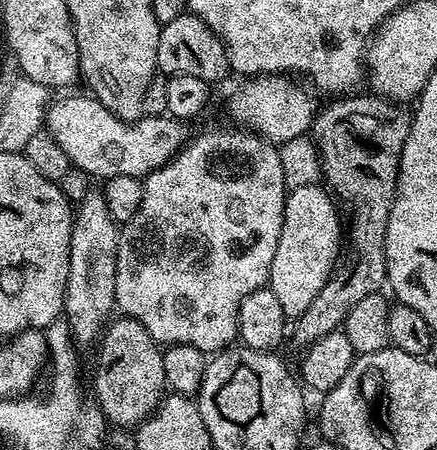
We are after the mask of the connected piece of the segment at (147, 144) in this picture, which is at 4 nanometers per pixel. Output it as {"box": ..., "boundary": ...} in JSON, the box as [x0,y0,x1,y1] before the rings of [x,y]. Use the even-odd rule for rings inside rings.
{"box":[45,96,185,180],"boundary":[[[93,96],[86,97],[63,98],[60,102],[52,101],[47,108],[45,130],[46,133],[52,134],[57,144],[61,144],[63,151],[71,157],[72,167],[90,174],[92,179],[106,180],[125,175],[141,180],[157,168],[164,166],[182,149],[185,142],[180,128],[182,125],[173,118],[166,115],[144,116],[136,122],[127,123],[112,116],[108,109]]]}

